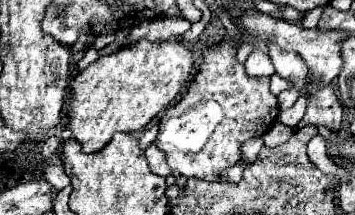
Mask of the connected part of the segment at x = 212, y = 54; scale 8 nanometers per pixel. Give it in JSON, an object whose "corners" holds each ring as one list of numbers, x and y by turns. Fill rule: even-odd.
{"corners":[[235,41,207,45,203,49,203,61,195,79,187,85,181,99,165,109,163,119,159,121,159,133,155,145,165,153,165,159,171,169,177,169,183,177,201,177,201,179,215,179,215,171,229,169,237,165,241,159,239,147,257,135,263,135,279,115,277,97,269,91,269,77,249,77,245,65,237,59,237,45]]}

